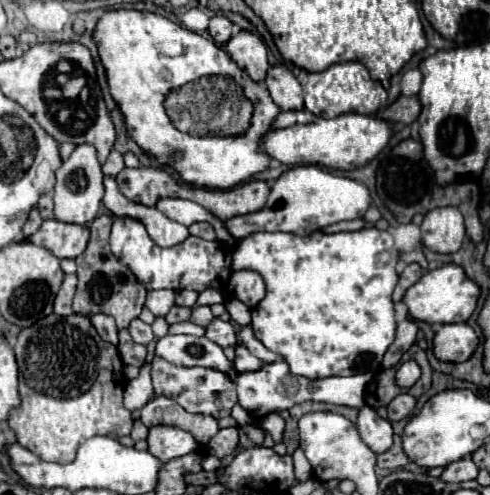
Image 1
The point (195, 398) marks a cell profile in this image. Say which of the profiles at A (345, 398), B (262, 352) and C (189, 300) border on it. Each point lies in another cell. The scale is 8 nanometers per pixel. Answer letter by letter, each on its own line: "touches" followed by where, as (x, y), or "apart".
A: touches (235, 391)
B: apart
C: apart

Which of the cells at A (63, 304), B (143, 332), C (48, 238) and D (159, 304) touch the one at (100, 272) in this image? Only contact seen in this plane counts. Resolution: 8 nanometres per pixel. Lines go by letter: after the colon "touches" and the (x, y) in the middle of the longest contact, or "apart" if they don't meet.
A: touches (74, 293)
B: touches (132, 320)
C: touches (86, 243)
D: touches (145, 298)

